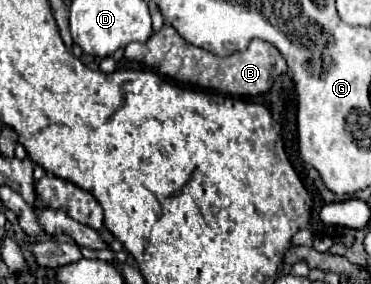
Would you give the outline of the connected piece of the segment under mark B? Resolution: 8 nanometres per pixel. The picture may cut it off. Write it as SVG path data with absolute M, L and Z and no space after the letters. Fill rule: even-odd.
M163 26L159 32L151 34L147 42L131 42L125 48L125 56L131 60L139 60L149 66L153 72L167 76L179 84L193 84L201 88L219 90L231 96L257 96L267 92L273 86L273 80L287 72L287 64L279 50L263 40L251 40L249 48L243 52L235 52L231 56L219 58L207 50L201 50L189 42L185 42L173 26Z

